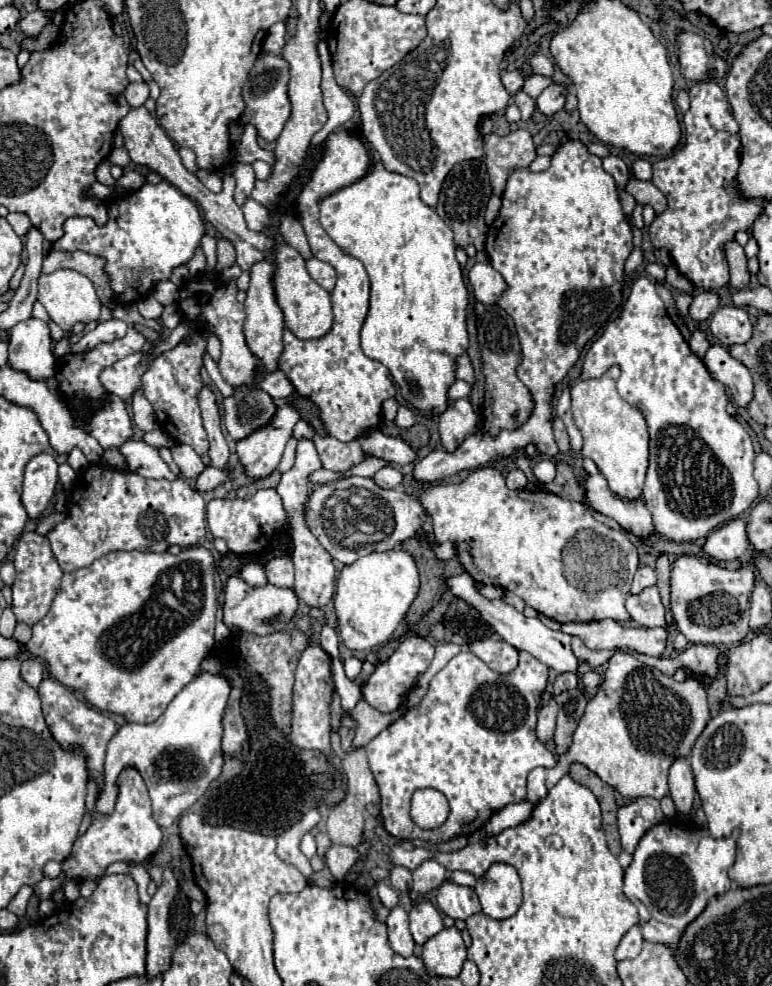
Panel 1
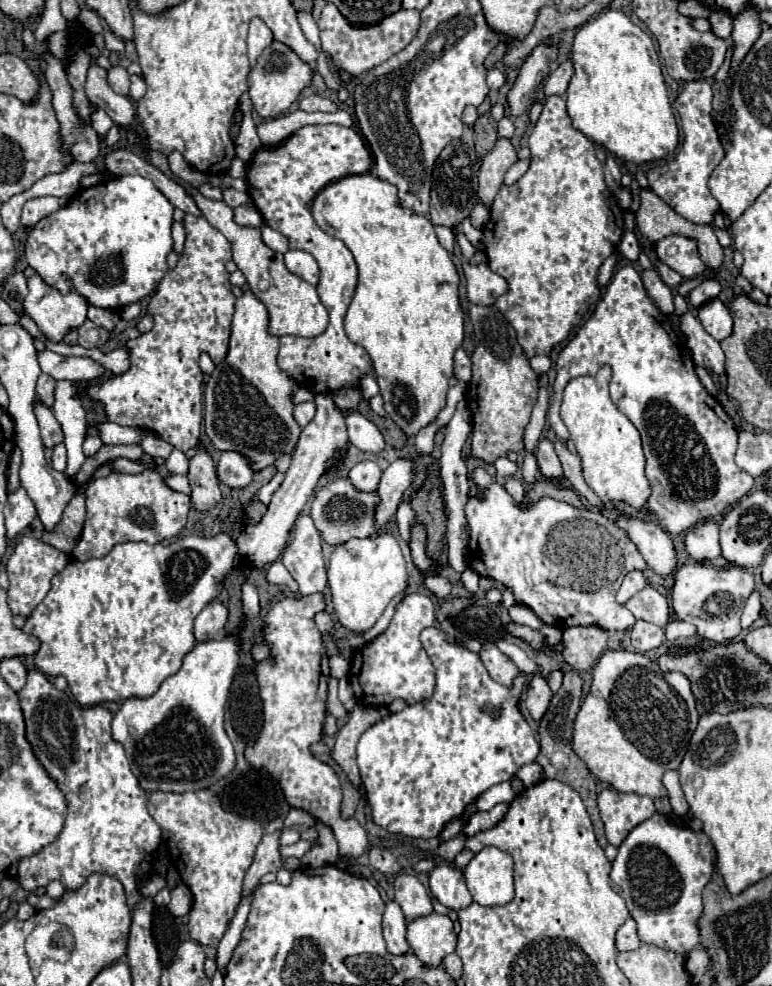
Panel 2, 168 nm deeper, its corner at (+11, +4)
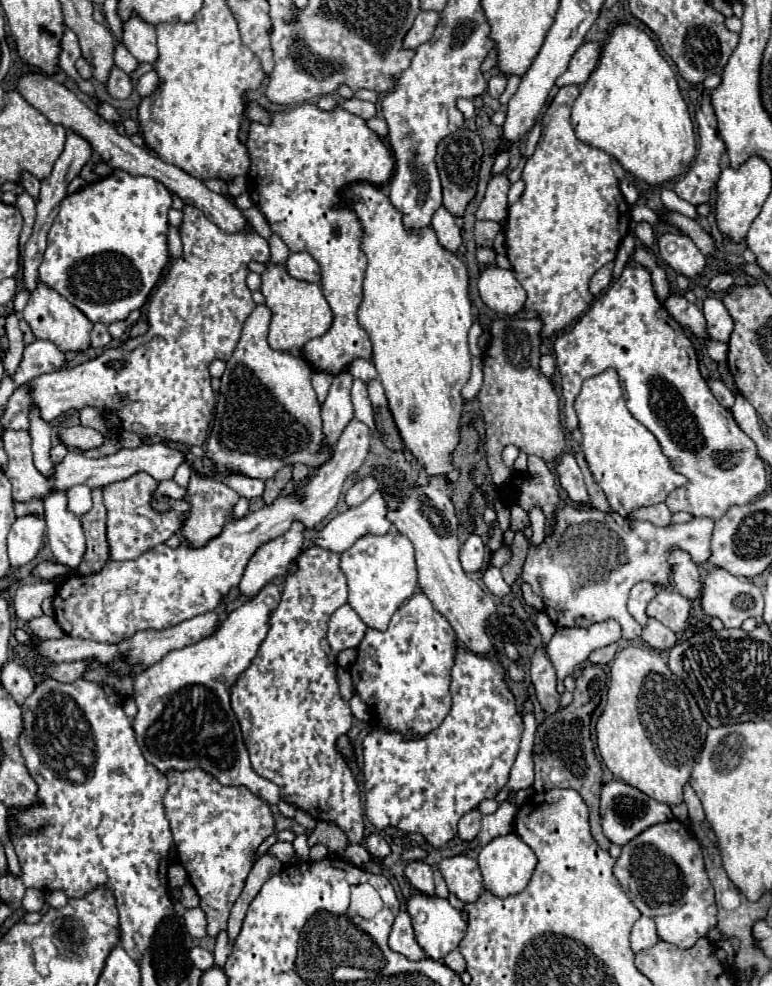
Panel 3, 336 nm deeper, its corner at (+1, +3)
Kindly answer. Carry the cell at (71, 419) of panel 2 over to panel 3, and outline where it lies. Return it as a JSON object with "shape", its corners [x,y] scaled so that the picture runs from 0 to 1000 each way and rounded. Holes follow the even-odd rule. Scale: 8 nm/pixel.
{"shape":[[[96,492],[88,496],[88,516],[101,524],[119,516],[119,504],[111,492]]]}

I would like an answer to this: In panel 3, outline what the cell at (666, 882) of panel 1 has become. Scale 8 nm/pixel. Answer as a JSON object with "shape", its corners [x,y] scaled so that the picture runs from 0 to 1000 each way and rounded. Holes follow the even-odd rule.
{"shape":[[[863,833],[845,837],[842,841],[832,843],[826,849],[821,849],[816,855],[806,859],[806,867],[798,871],[795,887],[821,912],[821,918],[826,924],[837,930],[845,930],[852,940],[852,950],[863,956],[878,958],[881,962],[894,962],[902,958],[904,952],[915,950],[927,940],[927,916],[925,916],[925,902],[920,900],[912,867],[907,855],[891,845],[891,841],[878,833]]]}

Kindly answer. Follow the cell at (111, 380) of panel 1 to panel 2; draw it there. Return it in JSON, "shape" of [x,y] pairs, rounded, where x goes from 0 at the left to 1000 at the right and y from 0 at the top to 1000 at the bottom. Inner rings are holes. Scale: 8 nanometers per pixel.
{"shape":[[[67,355],[49,357],[49,367],[54,377],[65,379],[73,385],[91,385],[91,387],[111,385],[114,387],[132,381],[135,377],[135,373],[117,363],[88,363]]]}

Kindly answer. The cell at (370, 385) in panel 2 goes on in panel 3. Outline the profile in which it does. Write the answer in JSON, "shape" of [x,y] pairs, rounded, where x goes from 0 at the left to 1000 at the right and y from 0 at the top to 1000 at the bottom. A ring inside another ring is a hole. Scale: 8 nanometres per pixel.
{"shape":[[[461,364],[461,366],[456,366],[456,370],[453,370],[451,374],[453,374],[453,378],[456,378],[459,384],[466,384],[466,386],[472,386],[472,388],[479,388],[482,384],[490,382],[490,376],[484,374],[482,366],[474,366],[474,364]]]}

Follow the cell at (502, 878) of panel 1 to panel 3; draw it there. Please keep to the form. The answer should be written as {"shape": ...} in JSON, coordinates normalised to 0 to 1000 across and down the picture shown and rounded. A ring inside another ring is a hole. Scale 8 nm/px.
{"shape":[[[658,845],[653,849],[642,849],[640,853],[622,861],[619,877],[627,891],[627,902],[642,910],[661,910],[676,906],[679,900],[684,898],[687,887],[694,879],[694,867],[668,845]]]}

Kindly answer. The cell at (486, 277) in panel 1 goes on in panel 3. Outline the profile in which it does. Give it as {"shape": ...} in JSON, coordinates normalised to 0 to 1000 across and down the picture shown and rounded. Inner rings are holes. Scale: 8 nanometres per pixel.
{"shape":[[[635,269],[622,277],[619,295],[624,305],[642,317],[666,319],[679,311],[681,305],[681,295],[668,285],[666,277],[642,269]]]}

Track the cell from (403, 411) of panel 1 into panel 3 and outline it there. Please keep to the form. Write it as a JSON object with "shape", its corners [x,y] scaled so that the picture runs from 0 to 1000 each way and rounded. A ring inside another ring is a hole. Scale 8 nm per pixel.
{"shape":[[[484,384],[484,386],[477,388],[477,401],[479,401],[479,407],[482,407],[484,413],[503,413],[497,392],[495,392],[495,388],[490,384]]]}

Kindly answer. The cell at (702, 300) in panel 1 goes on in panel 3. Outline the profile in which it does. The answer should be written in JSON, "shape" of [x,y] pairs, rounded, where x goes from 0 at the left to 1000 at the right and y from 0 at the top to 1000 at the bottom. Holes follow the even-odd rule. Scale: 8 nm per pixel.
{"shape":[[[927,279],[920,285],[920,295],[925,295],[925,297],[940,297],[948,289],[951,289],[951,283],[946,279]]]}

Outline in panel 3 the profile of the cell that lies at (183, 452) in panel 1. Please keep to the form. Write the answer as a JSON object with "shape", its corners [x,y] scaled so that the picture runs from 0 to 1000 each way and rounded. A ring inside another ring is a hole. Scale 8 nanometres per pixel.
{"shape":[[[236,470],[236,472],[228,476],[228,480],[225,480],[225,488],[228,488],[231,492],[241,494],[241,492],[244,492],[244,488],[246,488],[246,482],[249,482],[249,476],[246,476],[246,472]]]}

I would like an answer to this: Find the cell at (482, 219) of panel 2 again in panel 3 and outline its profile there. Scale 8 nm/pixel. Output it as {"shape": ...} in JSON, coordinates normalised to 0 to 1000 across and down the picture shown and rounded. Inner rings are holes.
{"shape":[[[617,224],[617,230],[614,230],[617,246],[627,251],[637,251],[637,244],[648,236],[648,232],[650,230],[645,224]]]}

